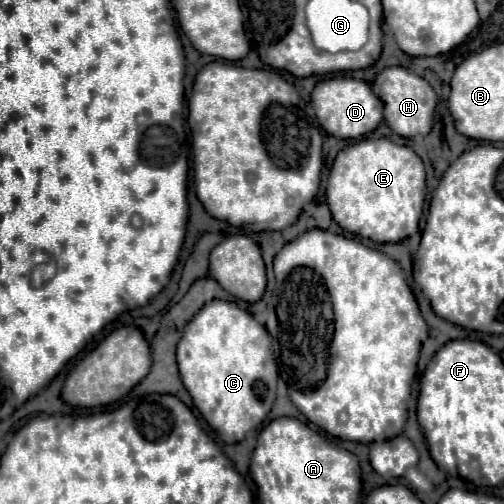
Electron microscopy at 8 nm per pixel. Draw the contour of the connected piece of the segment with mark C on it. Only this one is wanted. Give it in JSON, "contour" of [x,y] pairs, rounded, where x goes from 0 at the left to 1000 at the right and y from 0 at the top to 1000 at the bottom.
{"contour":[[[421,595],[409,603],[369,647],[365,667],[353,679],[349,706],[365,770],[377,778],[385,806],[397,813],[405,833],[440,865],[444,877],[480,877],[484,865],[516,845],[532,817],[540,813],[552,758],[552,730],[544,702],[536,694],[536,667],[520,643],[504,635],[500,623],[472,611],[464,599]]]}

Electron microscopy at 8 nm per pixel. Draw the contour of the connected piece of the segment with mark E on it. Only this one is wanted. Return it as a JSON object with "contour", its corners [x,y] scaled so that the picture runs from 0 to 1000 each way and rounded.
{"contour":[[[770,274],[714,278],[671,302],[647,369],[647,401],[659,433],[687,460],[746,484],[794,480],[829,460],[845,389],[841,353],[841,325],[817,294],[790,290]]]}

